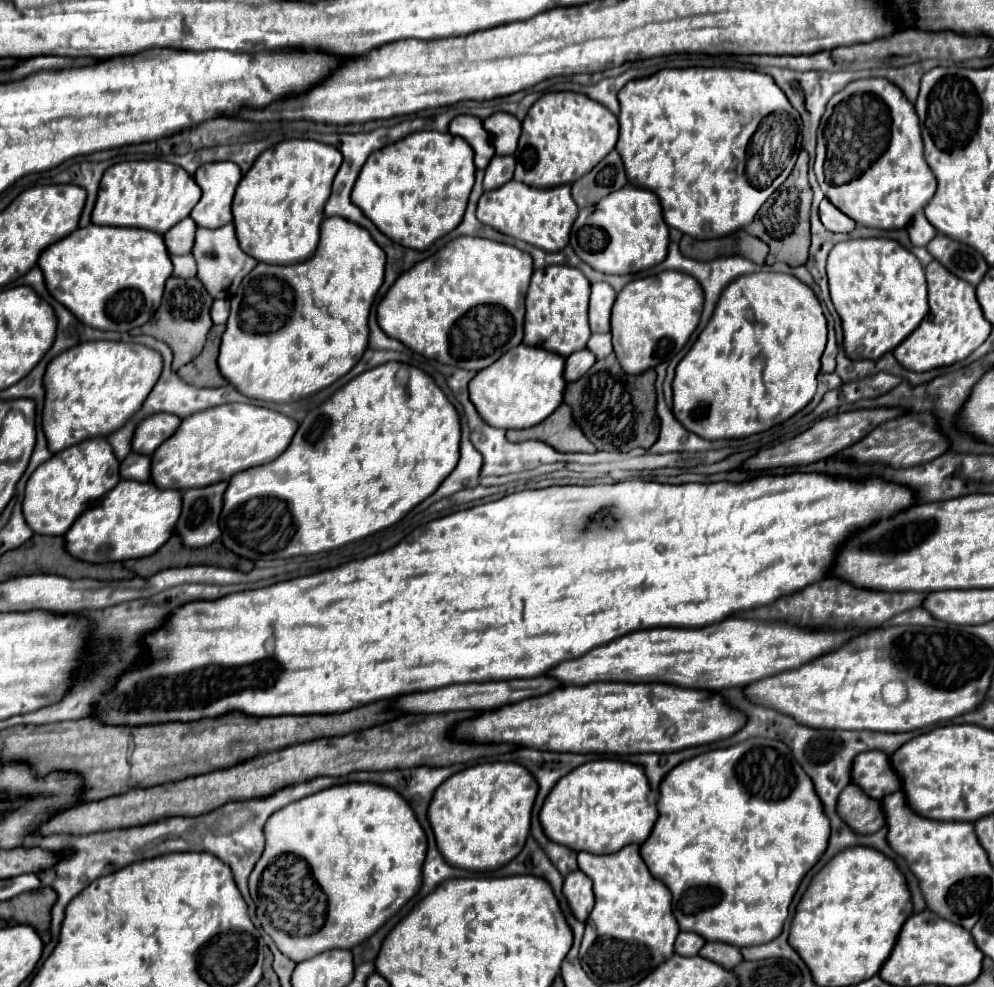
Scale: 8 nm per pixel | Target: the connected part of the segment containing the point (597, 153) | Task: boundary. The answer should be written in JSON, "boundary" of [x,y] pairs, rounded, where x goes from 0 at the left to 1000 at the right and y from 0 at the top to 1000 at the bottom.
{"boundary":[[[575,92],[549,94],[525,123],[517,181],[533,189],[561,189],[577,185],[598,171],[620,147],[622,121],[602,102]]]}

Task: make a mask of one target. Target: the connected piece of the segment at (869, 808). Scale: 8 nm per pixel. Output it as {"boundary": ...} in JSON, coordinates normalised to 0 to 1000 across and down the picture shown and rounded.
{"boundary":[[[857,793],[843,807],[843,826],[863,846],[881,844],[891,836],[885,812],[871,807],[865,797]]]}

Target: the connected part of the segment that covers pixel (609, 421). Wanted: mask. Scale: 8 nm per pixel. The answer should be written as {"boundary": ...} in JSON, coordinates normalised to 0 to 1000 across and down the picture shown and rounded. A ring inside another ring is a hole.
{"boundary":[[[618,358],[600,366],[588,382],[569,390],[567,408],[577,416],[579,429],[588,441],[604,457],[630,459],[638,453],[654,455],[664,439],[664,427],[660,422],[660,398],[658,398],[660,376],[652,374],[646,380],[632,380],[622,370]]]}

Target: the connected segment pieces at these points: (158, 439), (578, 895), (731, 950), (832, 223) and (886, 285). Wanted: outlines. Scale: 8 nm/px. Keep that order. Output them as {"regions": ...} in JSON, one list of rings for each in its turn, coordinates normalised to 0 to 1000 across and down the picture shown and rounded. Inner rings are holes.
{"regions":[[[[155,418],[139,429],[133,443],[133,457],[153,461],[157,453],[167,447],[181,431],[181,425],[171,418]]],[[[577,882],[567,891],[565,905],[567,905],[577,929],[588,935],[598,919],[596,893],[586,882]]],[[[710,955],[704,961],[704,970],[720,974],[728,982],[738,982],[746,974],[744,961],[738,957],[730,957],[730,955]]],[[[827,202],[825,206],[825,224],[829,226],[831,232],[839,236],[855,236],[861,230],[861,226],[845,212],[841,212],[833,202]]],[[[853,242],[835,254],[833,293],[847,323],[849,358],[855,364],[883,364],[903,352],[932,321],[930,271],[920,256],[897,242]]]]}

